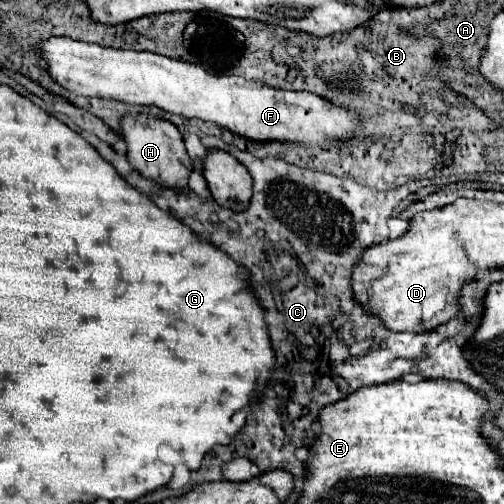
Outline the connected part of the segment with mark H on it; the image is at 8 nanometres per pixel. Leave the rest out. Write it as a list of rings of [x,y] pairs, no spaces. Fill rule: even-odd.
[[[134,114],[134,116],[122,116],[120,120],[122,128],[122,140],[126,142],[126,156],[128,162],[146,178],[156,180],[158,184],[166,184],[176,190],[188,188],[188,176],[192,172],[192,160],[184,148],[182,134],[178,128],[162,120],[158,116],[144,116],[144,114]]]

